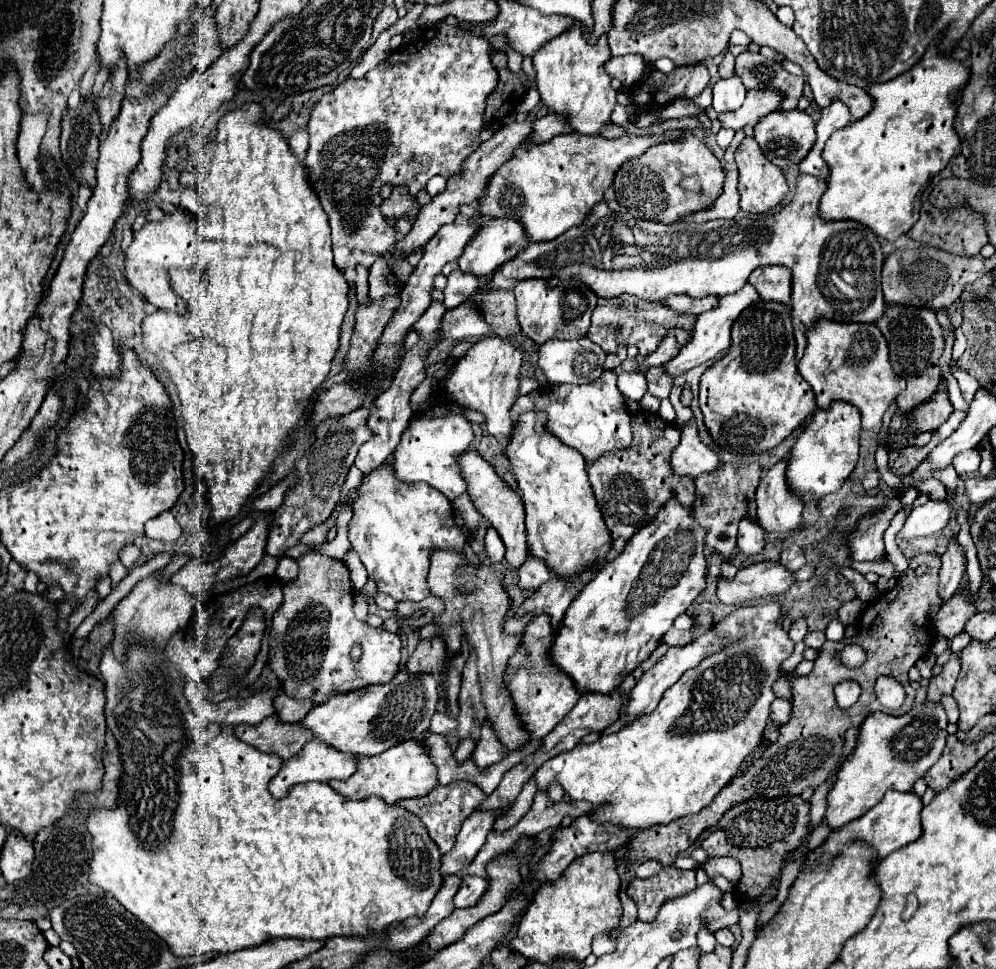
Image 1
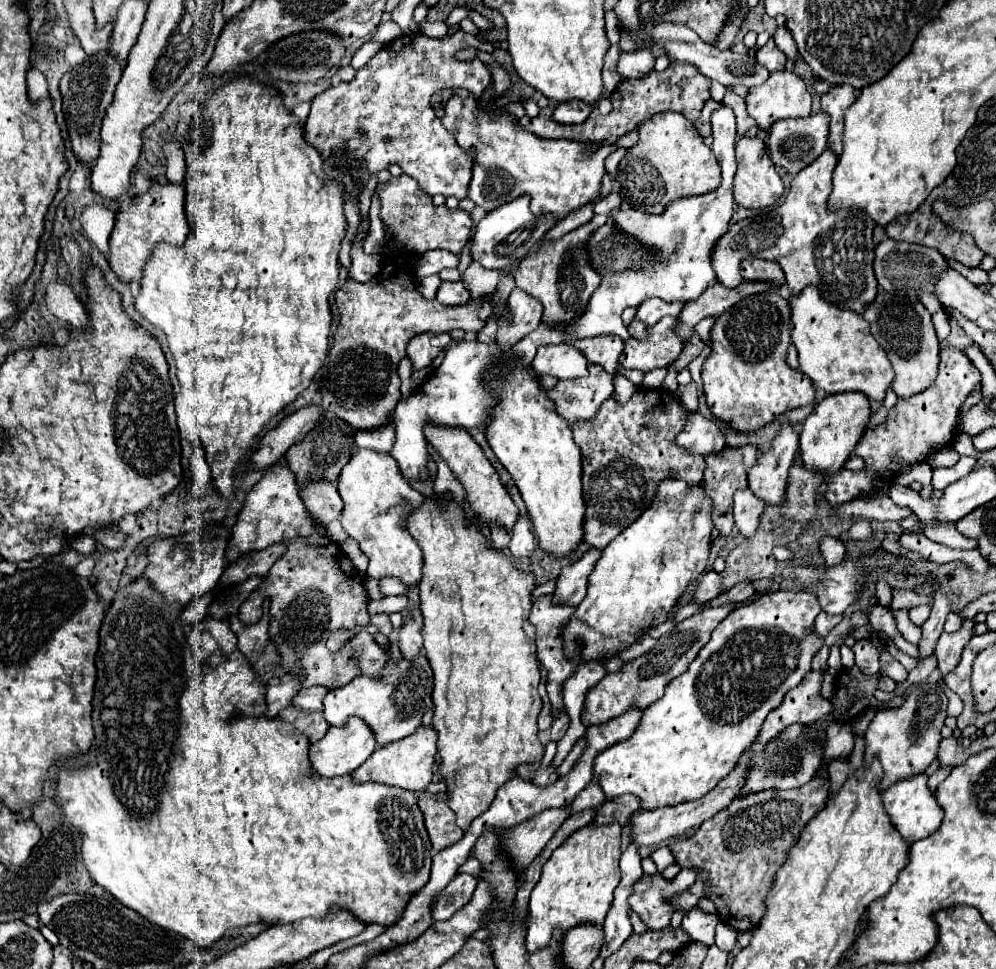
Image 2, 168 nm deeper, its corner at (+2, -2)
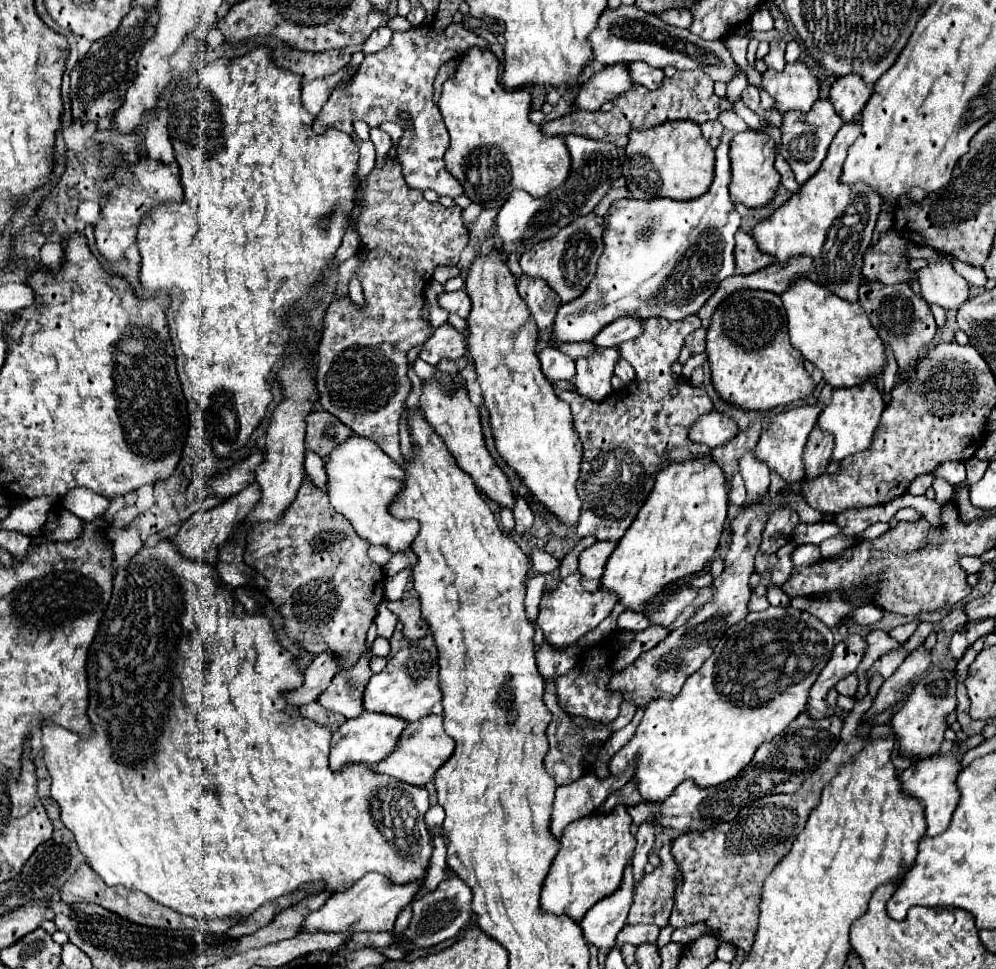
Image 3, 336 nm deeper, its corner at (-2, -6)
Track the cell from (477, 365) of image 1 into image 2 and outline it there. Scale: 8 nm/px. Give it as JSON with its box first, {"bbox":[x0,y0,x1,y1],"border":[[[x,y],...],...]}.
{"bbox":[496,288,542,348],"border":[[[516,288],[508,298],[510,318],[498,320],[496,342],[500,348],[510,348],[536,330],[542,322],[542,304],[526,290]]]}

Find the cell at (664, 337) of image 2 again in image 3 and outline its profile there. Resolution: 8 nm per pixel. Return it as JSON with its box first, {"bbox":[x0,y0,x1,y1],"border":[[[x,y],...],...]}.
{"bbox":[558,316,712,542],"border":[[[690,316],[680,321],[666,322],[666,318],[648,318],[644,320],[642,336],[620,344],[620,356],[634,368],[636,380],[620,390],[614,390],[610,398],[604,398],[600,404],[580,398],[576,392],[558,392],[558,396],[570,404],[574,428],[580,434],[584,446],[582,470],[578,478],[578,494],[582,500],[582,516],[576,526],[578,536],[594,536],[596,540],[618,542],[628,526],[634,522],[638,510],[646,502],[650,490],[654,488],[656,474],[672,462],[684,462],[692,458],[706,458],[710,448],[704,444],[694,444],[688,440],[690,426],[702,416],[712,412],[712,400],[704,388],[692,388],[684,378],[676,378],[670,366],[678,360],[684,338],[700,328],[700,318]]]}

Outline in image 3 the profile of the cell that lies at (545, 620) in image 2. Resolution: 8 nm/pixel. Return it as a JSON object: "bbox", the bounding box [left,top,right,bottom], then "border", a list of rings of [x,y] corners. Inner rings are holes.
{"bbox":[536,574,618,650],"border":[[[570,574],[564,578],[556,590],[544,592],[540,600],[540,612],[536,618],[536,624],[544,632],[544,640],[554,646],[556,650],[566,650],[574,646],[586,632],[594,630],[598,624],[603,621],[613,610],[614,605],[618,603],[618,596],[614,592],[599,589],[595,592],[586,592],[580,586],[580,574]],[[606,606],[606,608],[604,608]],[[588,620],[588,624],[586,624]]]}

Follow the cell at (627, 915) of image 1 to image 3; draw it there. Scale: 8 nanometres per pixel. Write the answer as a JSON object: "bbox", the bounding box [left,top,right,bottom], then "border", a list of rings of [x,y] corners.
{"bbox":[614,924,660,948],"border":[[[655,924],[625,925],[618,934],[614,947],[621,948],[624,944],[642,944],[656,942],[660,928]]]}

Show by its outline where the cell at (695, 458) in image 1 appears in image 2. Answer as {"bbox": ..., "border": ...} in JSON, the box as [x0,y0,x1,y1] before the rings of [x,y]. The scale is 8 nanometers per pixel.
{"bbox":[676,414,726,456],"border":[[[692,414],[688,418],[676,442],[678,446],[682,446],[682,450],[690,450],[690,454],[702,454],[702,456],[718,452],[726,446],[722,428],[716,422],[704,418],[702,414]]]}

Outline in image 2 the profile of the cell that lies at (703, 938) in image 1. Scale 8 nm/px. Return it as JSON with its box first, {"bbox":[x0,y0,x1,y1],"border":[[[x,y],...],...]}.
{"bbox":[682,908,718,946],"border":[[[692,908],[690,912],[684,914],[682,926],[684,932],[694,940],[694,942],[704,942],[708,946],[714,944],[714,926],[718,924],[718,916],[716,914],[706,914],[698,908]]]}

